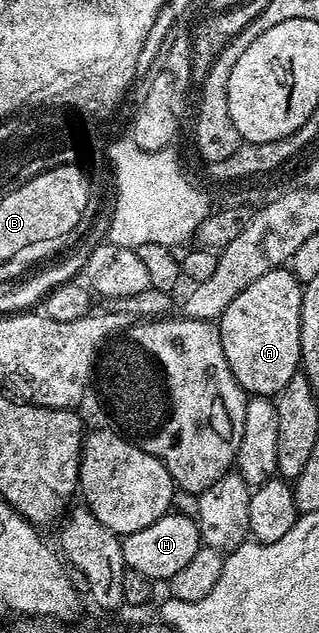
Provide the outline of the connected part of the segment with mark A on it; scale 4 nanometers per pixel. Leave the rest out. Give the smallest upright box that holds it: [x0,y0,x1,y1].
[217,267,303,398]

